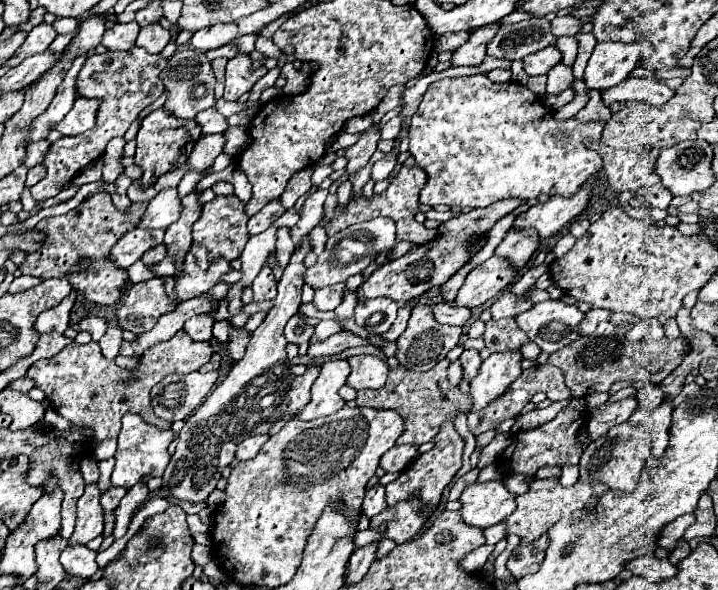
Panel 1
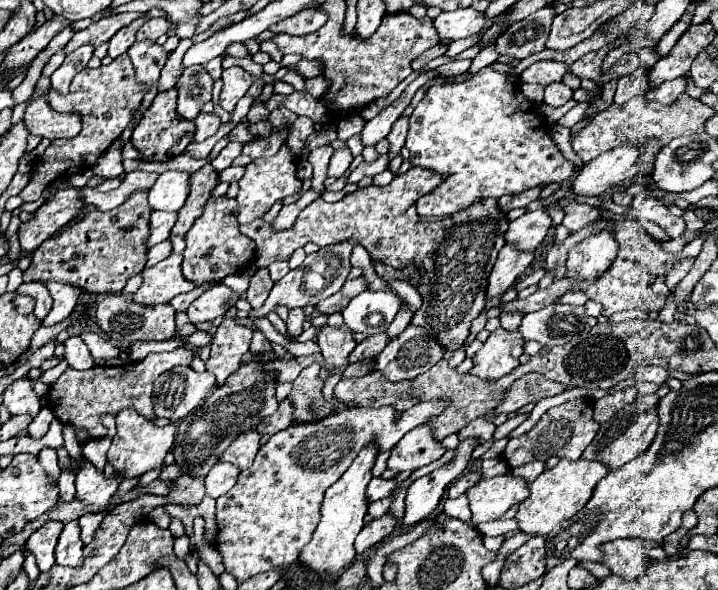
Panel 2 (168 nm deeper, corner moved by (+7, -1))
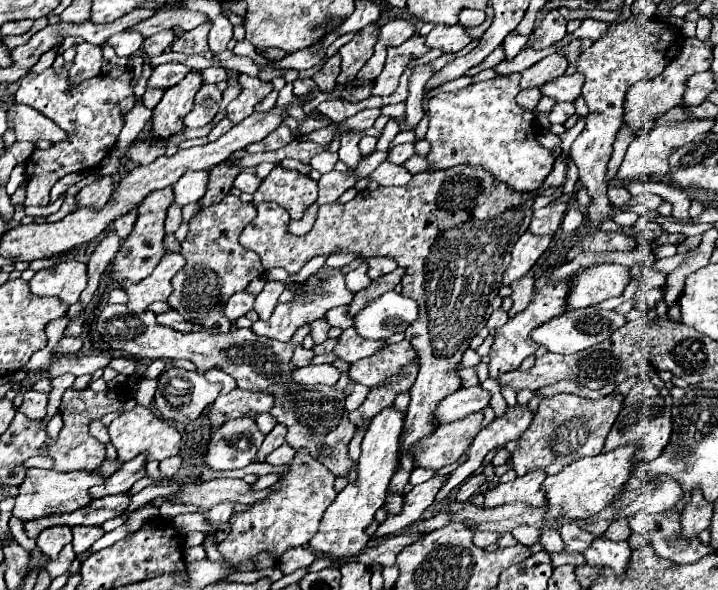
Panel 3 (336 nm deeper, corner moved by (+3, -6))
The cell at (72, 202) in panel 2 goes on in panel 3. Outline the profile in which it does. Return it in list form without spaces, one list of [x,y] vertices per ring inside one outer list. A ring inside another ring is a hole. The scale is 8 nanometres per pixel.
[[[104,175],[100,179],[96,179],[94,183],[86,185],[78,195],[76,201],[78,205],[88,205],[88,207],[104,207],[104,203],[108,203],[110,195],[114,191],[114,179],[110,175]]]

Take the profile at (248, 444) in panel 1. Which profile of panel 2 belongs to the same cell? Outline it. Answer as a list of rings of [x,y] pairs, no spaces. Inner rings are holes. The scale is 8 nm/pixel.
[[[250,430],[248,434],[240,434],[240,438],[236,438],[236,442],[232,442],[232,446],[220,456],[222,462],[230,462],[234,466],[238,466],[240,470],[252,466],[252,460],[256,456],[260,448],[260,434],[256,430]]]

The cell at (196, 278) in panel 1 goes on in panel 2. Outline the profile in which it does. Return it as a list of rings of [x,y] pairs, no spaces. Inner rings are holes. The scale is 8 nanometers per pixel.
[[[170,254],[166,260],[152,268],[142,270],[142,286],[134,294],[134,300],[146,306],[168,304],[174,296],[190,292],[196,288],[182,274],[182,254]]]

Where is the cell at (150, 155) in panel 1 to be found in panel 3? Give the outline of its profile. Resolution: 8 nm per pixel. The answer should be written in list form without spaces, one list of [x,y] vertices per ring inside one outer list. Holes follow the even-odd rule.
[[[190,71],[176,87],[170,87],[156,111],[152,111],[152,133],[156,137],[168,139],[180,129],[184,129],[182,117],[186,117],[194,107],[194,95],[204,85],[200,71]]]

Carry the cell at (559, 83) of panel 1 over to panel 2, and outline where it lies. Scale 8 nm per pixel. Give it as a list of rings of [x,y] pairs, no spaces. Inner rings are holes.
[[[552,82],[546,86],[544,102],[550,106],[562,106],[572,98],[572,94],[574,94],[574,90],[568,88],[564,82]]]

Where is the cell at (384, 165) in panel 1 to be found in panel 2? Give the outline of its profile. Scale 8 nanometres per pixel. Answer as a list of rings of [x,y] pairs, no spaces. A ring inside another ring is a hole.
[[[398,118],[390,130],[390,134],[386,136],[388,142],[390,142],[390,150],[388,150],[388,160],[392,160],[394,156],[398,156],[398,152],[402,150],[404,146],[404,140],[406,140],[406,132],[408,132],[408,118]]]

